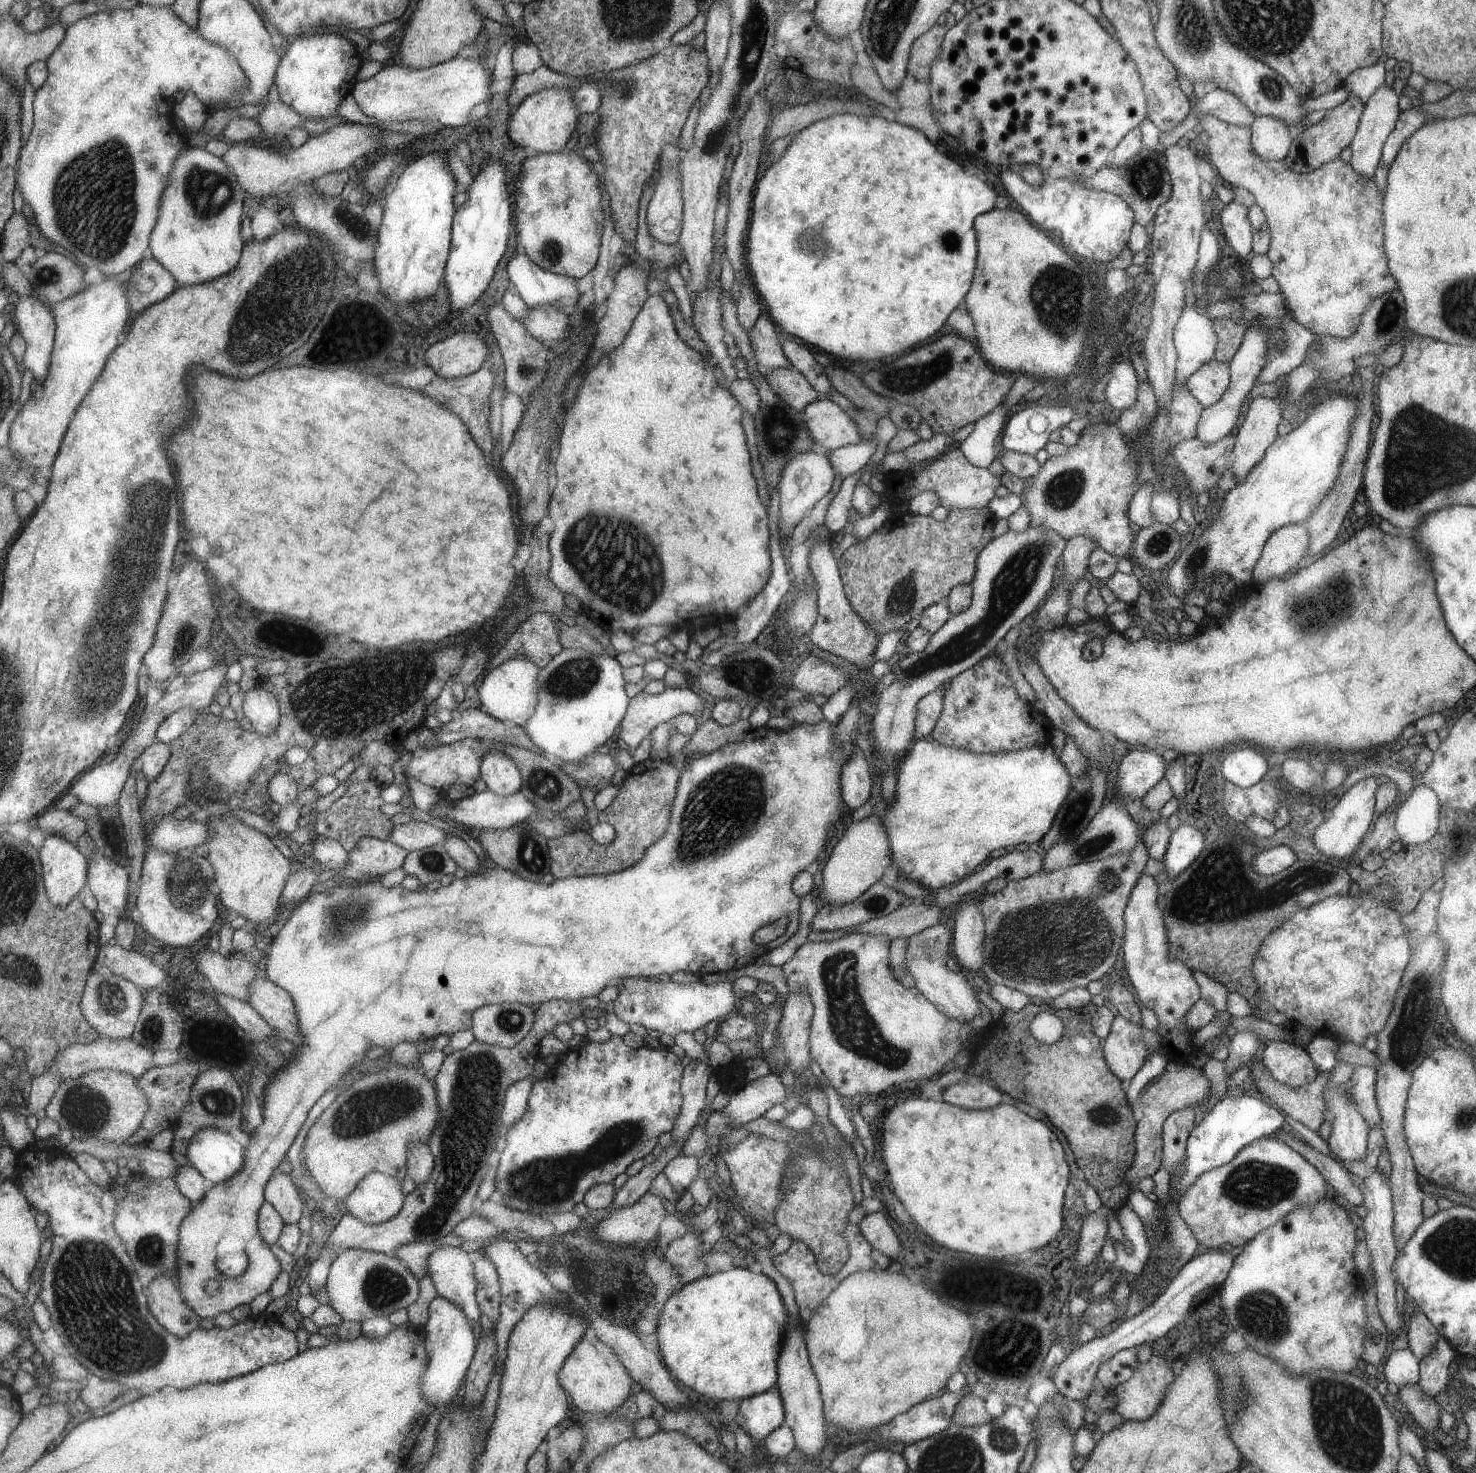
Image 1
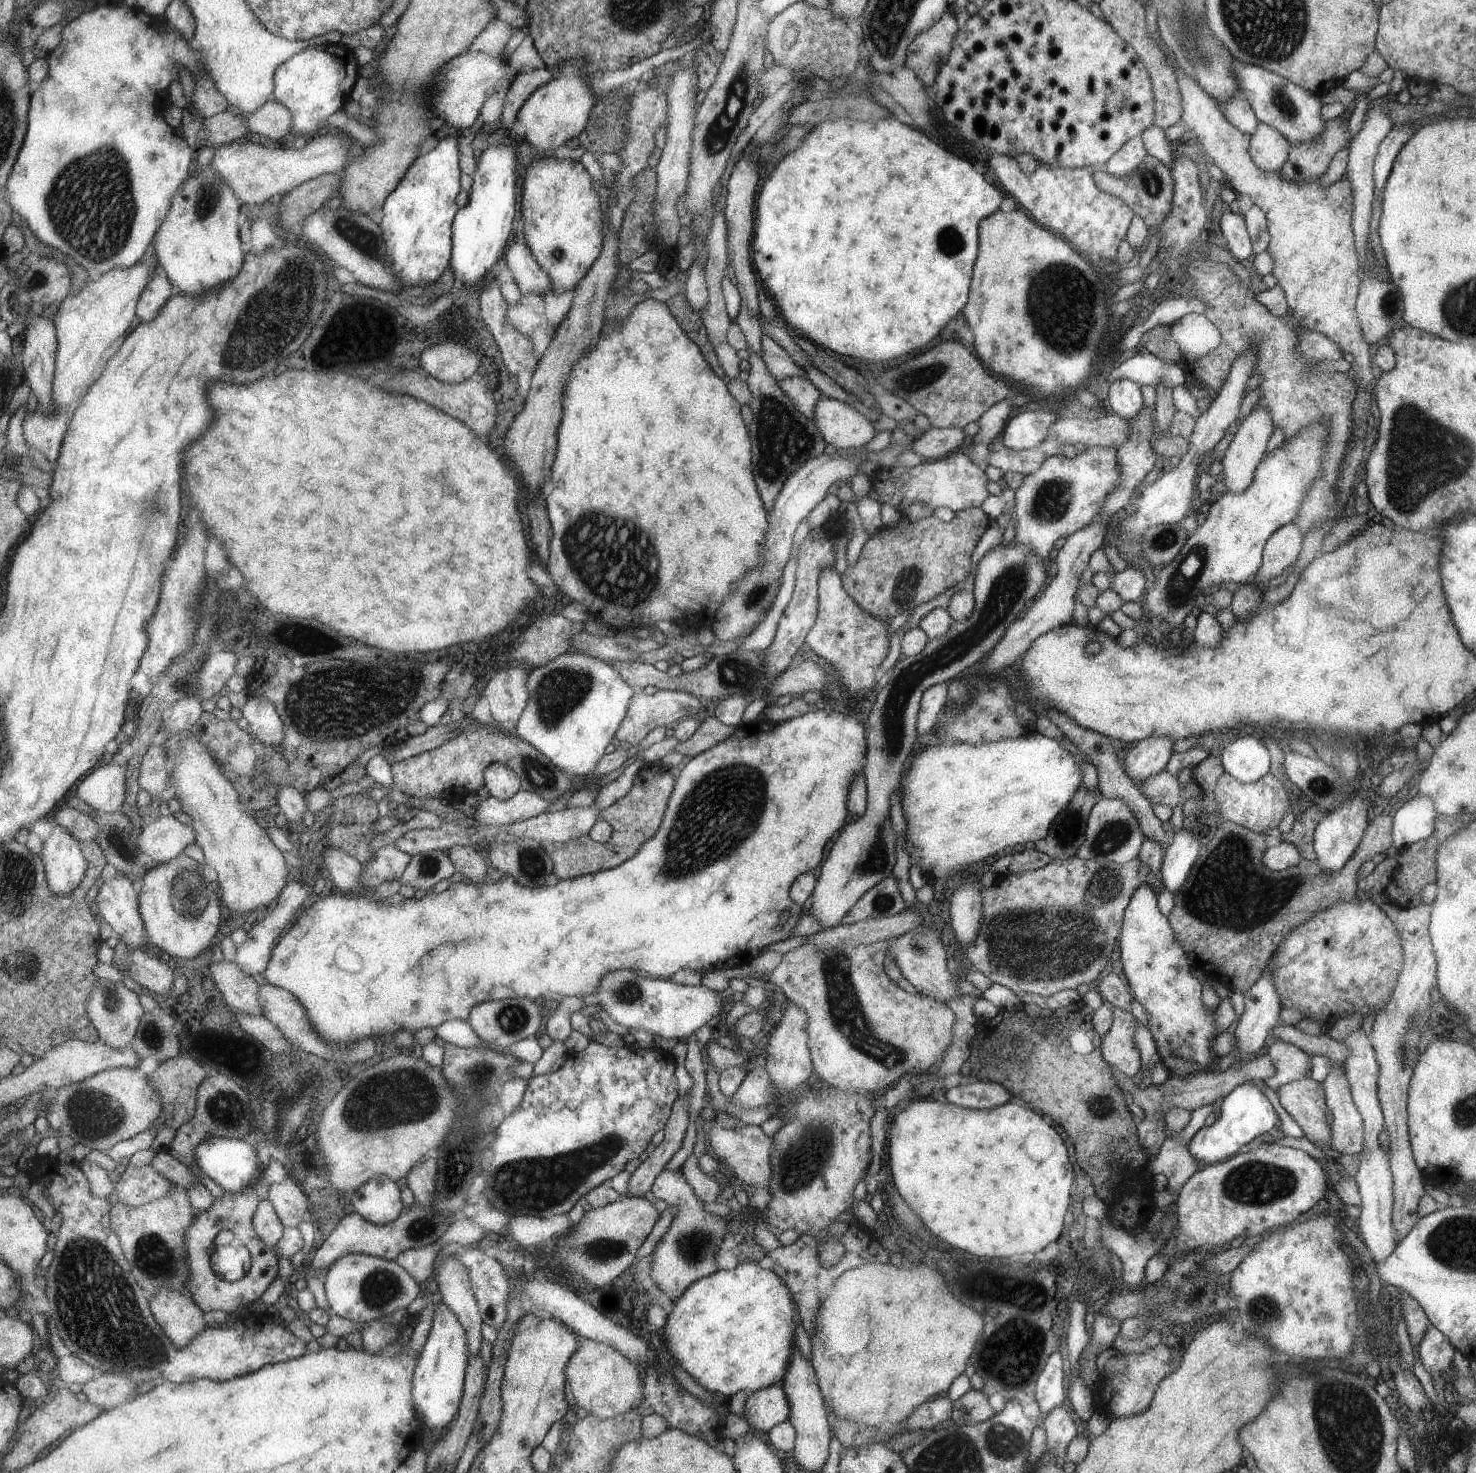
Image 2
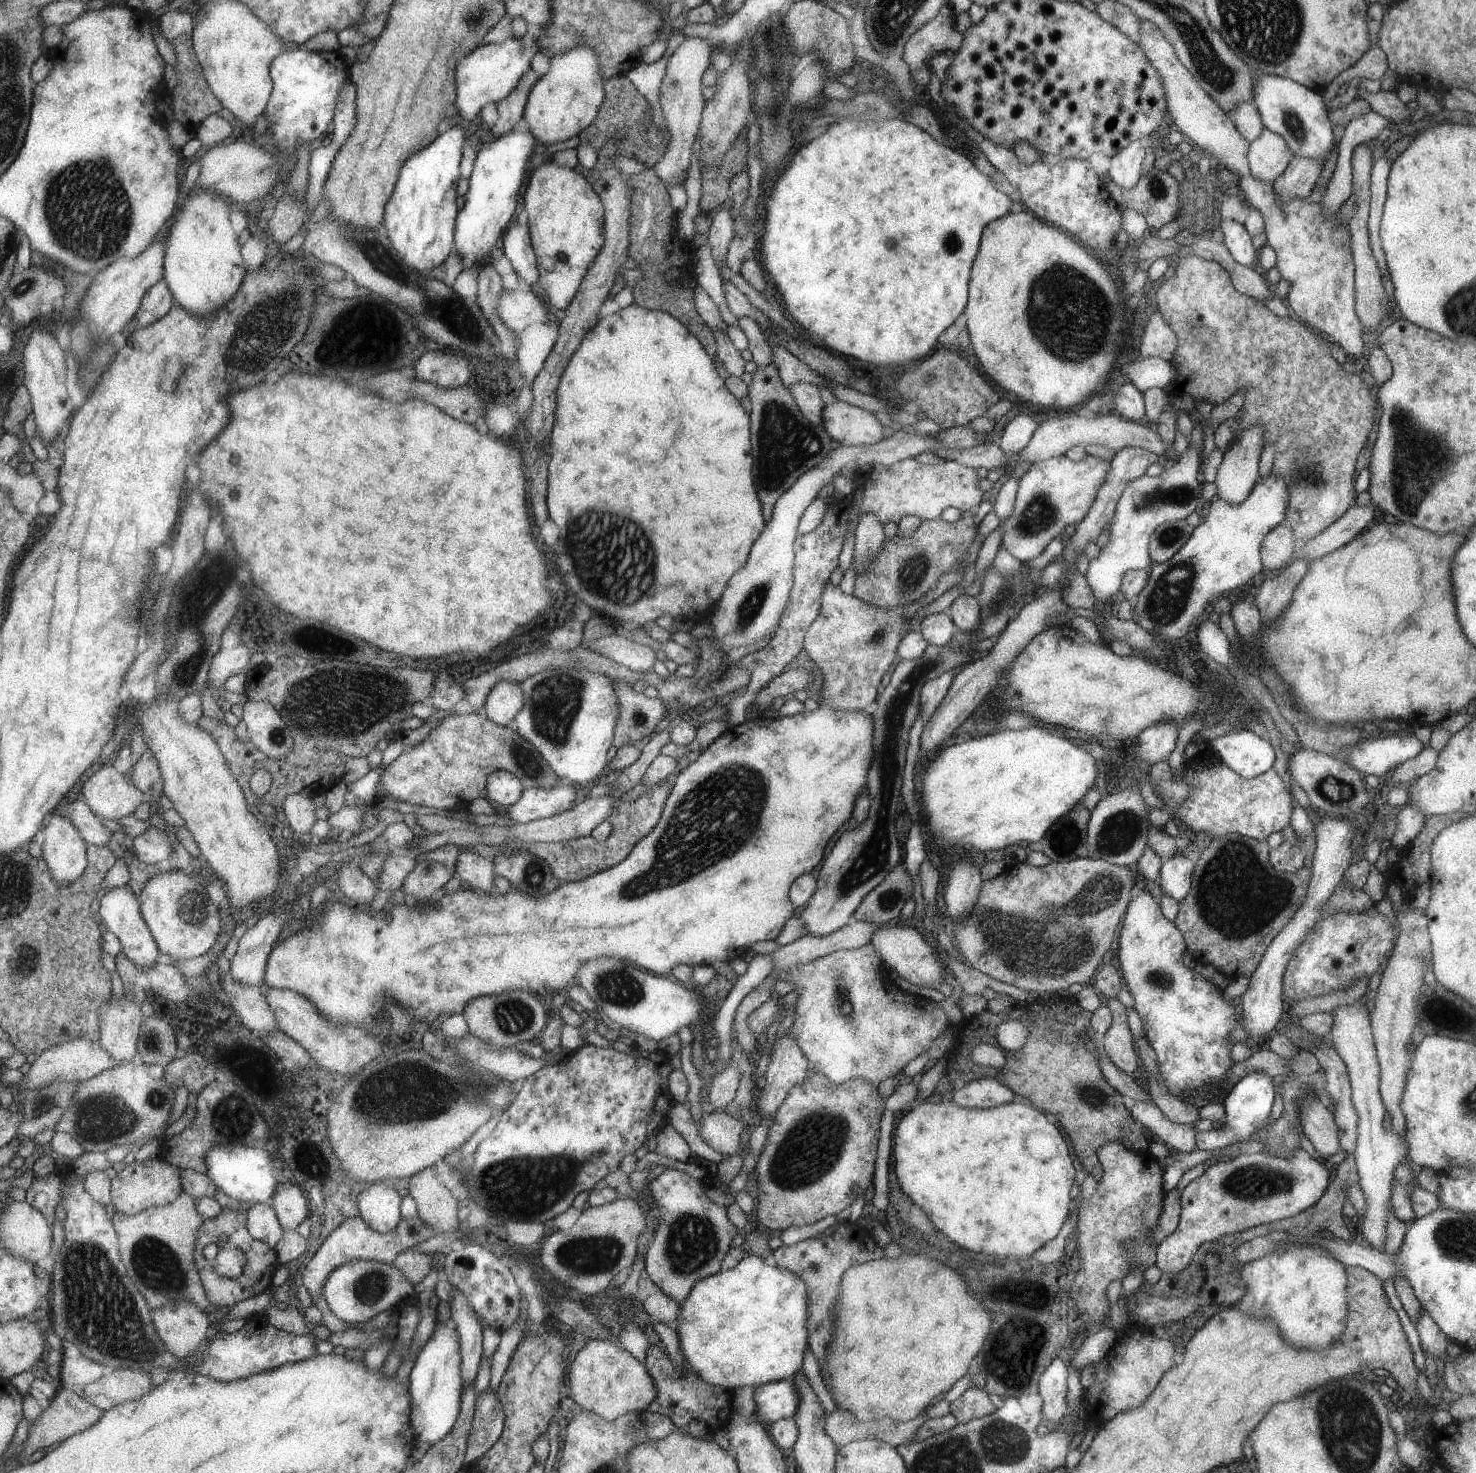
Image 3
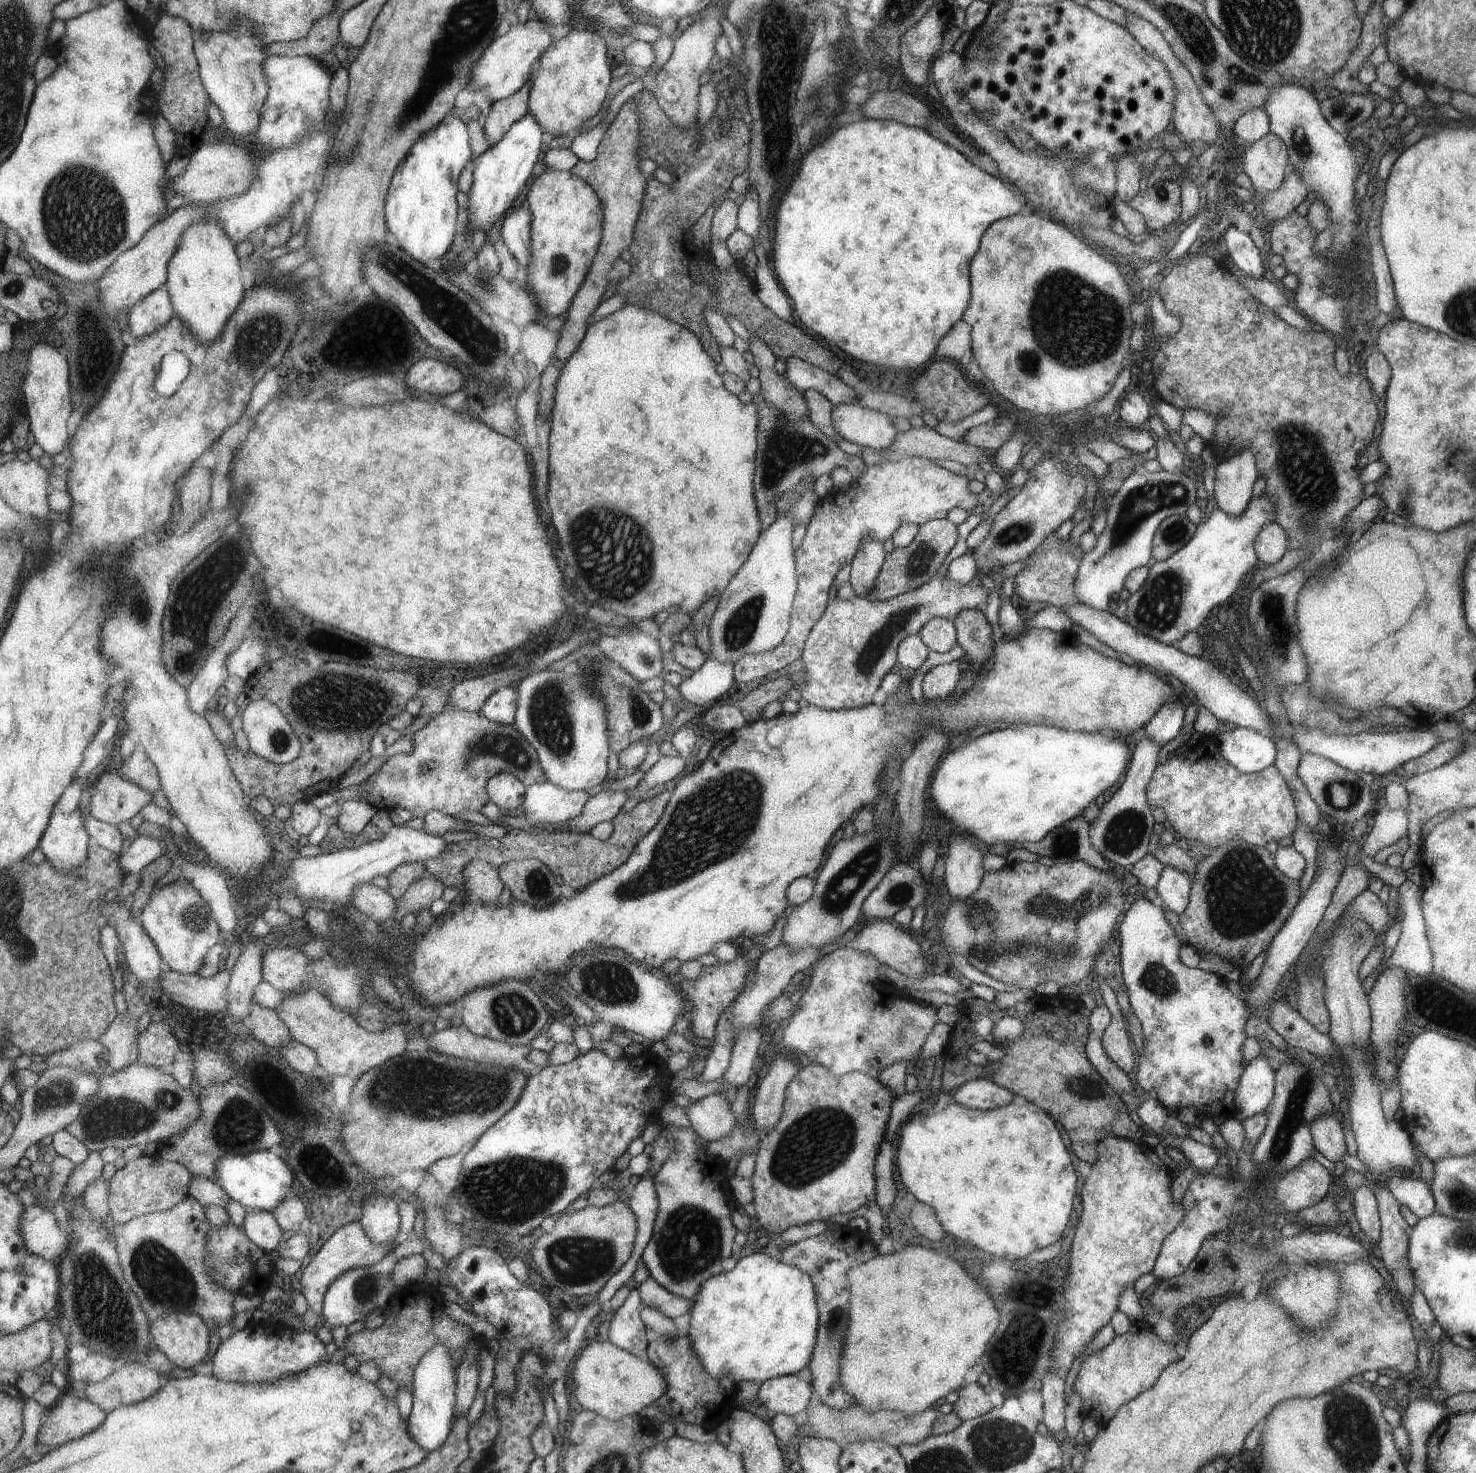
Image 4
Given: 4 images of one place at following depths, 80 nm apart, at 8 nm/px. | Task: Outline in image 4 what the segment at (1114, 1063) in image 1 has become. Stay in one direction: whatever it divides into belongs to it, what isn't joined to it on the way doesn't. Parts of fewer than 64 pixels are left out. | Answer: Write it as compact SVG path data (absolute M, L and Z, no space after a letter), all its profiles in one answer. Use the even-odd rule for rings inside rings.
M1094 975L1097 985L1101 989L1105 1007L1109 1010L1110 1021L1105 1030L1100 1034L1101 1044L1105 1054L1115 1063L1115 1066L1125 1074L1133 1068L1135 1058L1131 1050L1131 1042L1125 1030L1125 1020L1121 1016L1121 1010L1117 1003L1115 994L1108 983L1098 975Z

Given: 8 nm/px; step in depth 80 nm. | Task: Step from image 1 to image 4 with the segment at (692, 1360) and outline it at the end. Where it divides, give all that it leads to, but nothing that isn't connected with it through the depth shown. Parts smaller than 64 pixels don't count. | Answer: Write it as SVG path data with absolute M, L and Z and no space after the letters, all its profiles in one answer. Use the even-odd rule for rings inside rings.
M752 1253L736 1260L735 1266L731 1270L722 1271L719 1275L704 1280L700 1290L693 1296L692 1305L688 1311L688 1340L691 1341L696 1356L700 1358L700 1363L703 1365L704 1371L710 1377L731 1377L735 1384L739 1381L758 1382L760 1385L756 1392L757 1402L763 1404L772 1415L781 1413L793 1416L793 1414L801 1412L808 1404L813 1402L812 1387L805 1380L797 1378L797 1374L805 1372L809 1362L811 1362L812 1352L816 1344L816 1332L817 1328L819 1328L819 1310L816 1304L815 1288L813 1280L811 1280L811 1277L807 1273L791 1265L785 1265L783 1262L770 1258L768 1255Z

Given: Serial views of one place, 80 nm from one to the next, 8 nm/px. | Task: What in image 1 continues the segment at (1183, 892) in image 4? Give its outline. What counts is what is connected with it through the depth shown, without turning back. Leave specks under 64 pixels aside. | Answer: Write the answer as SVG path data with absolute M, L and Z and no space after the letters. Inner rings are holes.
M1185 823L1179 824L1177 829L1170 833L1168 845L1162 858L1169 880L1189 866L1193 859L1201 854L1201 850L1203 850L1201 831Z

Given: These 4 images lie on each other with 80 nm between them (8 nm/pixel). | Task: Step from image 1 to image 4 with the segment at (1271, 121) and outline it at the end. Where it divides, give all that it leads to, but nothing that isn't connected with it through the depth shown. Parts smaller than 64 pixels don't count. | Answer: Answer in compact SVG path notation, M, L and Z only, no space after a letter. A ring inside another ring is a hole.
M1269 132L1252 142L1242 154L1241 168L1257 196L1275 190L1292 169L1283 139Z

